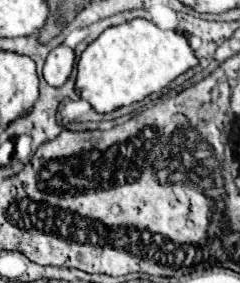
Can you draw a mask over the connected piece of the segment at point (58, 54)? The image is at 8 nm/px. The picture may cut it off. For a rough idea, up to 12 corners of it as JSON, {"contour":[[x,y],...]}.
{"contour":[[57,46],[43,66],[45,82],[63,86],[75,64],[73,50]]}

